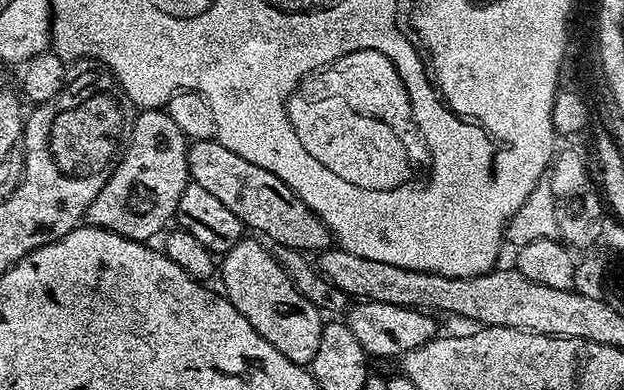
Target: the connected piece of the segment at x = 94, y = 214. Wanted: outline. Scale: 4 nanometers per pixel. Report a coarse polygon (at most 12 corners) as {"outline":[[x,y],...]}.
{"outline":[[141,110],[85,224],[149,242],[191,184],[186,136]]}

